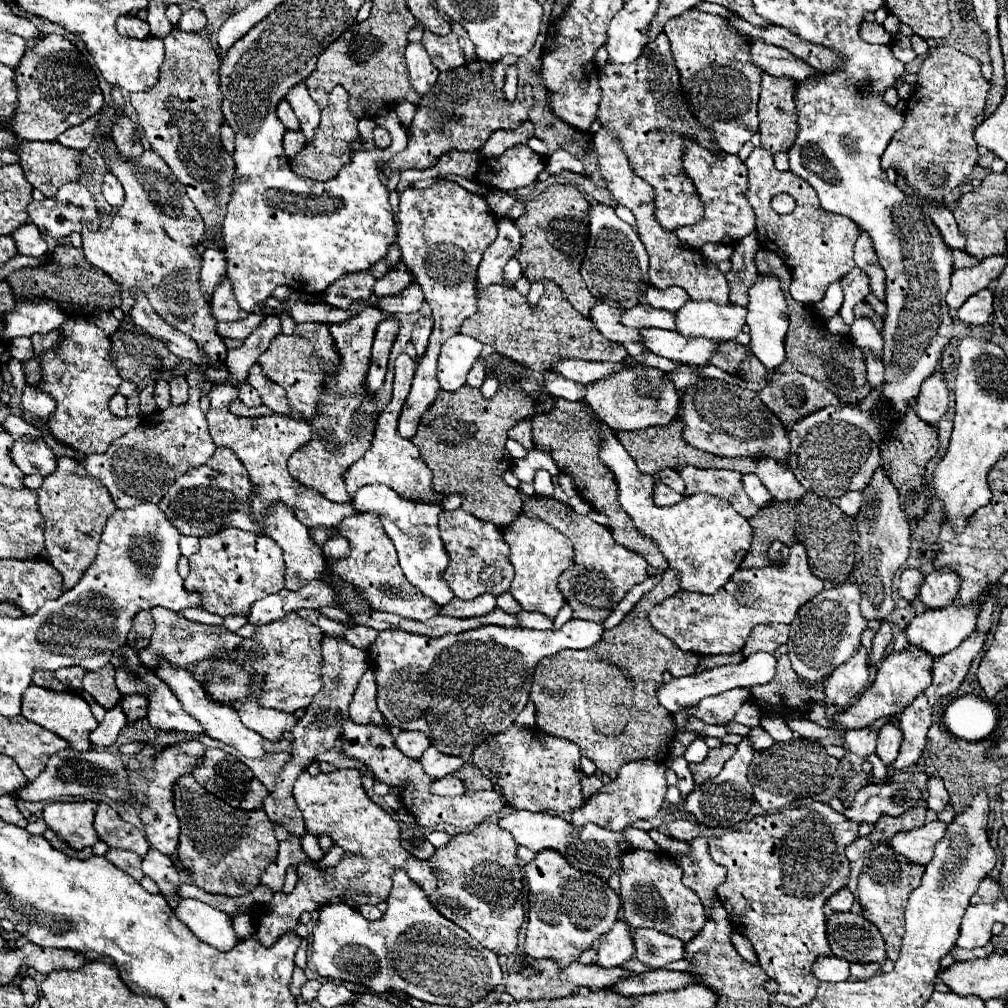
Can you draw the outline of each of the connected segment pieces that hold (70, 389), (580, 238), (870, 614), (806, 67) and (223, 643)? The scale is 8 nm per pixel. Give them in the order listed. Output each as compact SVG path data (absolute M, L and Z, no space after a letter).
M68 318L60 326L60 332L62 342L40 356L42 378L36 384L38 390L56 400L56 412L48 418L50 434L56 442L84 454L102 454L112 440L134 430L140 424L140 418L116 418L108 410L108 402L122 382L110 356L110 336L104 334L90 318Z
M564 184L548 186L536 198L524 202L524 214L516 218L516 226L520 228L522 242L514 258L522 266L522 276L530 282L556 282L572 308L580 310L582 316L588 316L596 304L596 298L588 292L578 272L588 244L588 202L582 192Z
M878 468L870 480L870 486L864 490L864 506L856 516L860 542L856 546L856 564L854 578L862 594L862 616L866 620L882 622L894 608L894 574L904 566L910 554L910 528L908 520L898 502L898 490L888 480L884 468Z
M756 40L756 44L752 44L752 60L772 76L790 76L798 82L808 80L808 76L818 76L818 70L804 60L792 56L784 48L764 44L764 40Z
M152 608L150 614L152 614L152 618L156 622L156 628L154 628L154 634L152 634L152 640L150 640L148 648L144 648L138 654L138 660L140 660L140 664L144 668L148 668L154 674L156 674L156 668L160 668L160 664L164 664L164 662L172 664L174 668L188 670L190 666L194 666L196 662L200 662L204 658L210 658L210 656L216 656L216 654L232 650L242 640L240 636L236 636L230 630L226 630L224 626L192 624L188 620L182 620L182 618L174 616L174 612L164 610L164 608Z

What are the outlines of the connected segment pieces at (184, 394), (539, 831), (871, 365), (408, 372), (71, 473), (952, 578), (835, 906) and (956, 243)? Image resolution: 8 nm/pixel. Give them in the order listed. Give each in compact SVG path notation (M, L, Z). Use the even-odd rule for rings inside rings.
M182 378L170 380L170 394L172 394L172 404L180 406L188 402L188 382Z
M514 810L512 814L500 818L500 828L508 830L514 840L520 846L530 848L532 852L542 852L546 848L560 852L568 864L572 864L574 868L600 876L600 880L610 880L612 874L618 874L622 870L622 860L618 856L618 842L624 840L622 832L612 832L606 830L598 824L586 824L584 828L572 828L570 822L566 822L564 818L556 816L556 814L548 814L548 812L528 812L528 810Z
M864 350L864 356L866 356L866 364L868 364L866 380L868 380L870 388L878 388L882 384L882 360L874 358L868 350Z
M400 354L396 358L396 376L394 376L394 392L392 392L392 400L386 406L384 412L380 412L378 416L378 424L376 424L376 434L374 434L374 442L372 448L366 452L366 456L362 460L358 460L356 464L352 464L352 468L348 468L348 472L344 474L344 482L346 482L346 490L350 496L354 496L358 492L358 488L368 486L368 484L386 484L390 486L396 494L400 494L402 498L408 500L418 500L418 502L428 502L428 504L440 504L442 494L436 494L436 490L432 488L432 472L430 468L424 464L424 460L418 454L418 448L410 442L404 440L398 432L396 432L396 420L400 418L400 408L410 392L410 384L412 384L412 376L416 370L416 362L406 356Z
M58 458L56 470L52 476L44 478L42 488L38 490L38 504L46 520L46 552L52 566L56 566L64 578L62 588L70 590L96 558L104 524L116 506L112 504L110 492L104 488L104 484L100 484L100 480L94 476L88 476L88 472L84 472L84 468L74 458Z
M934 570L926 576L918 598L926 606L926 610L938 610L952 602L958 588L960 588L960 576L948 570Z
M842 888L840 892L836 892L834 896L828 898L828 906L834 910L834 912L848 912L852 908L852 902L854 902L854 896L848 888Z
M920 200L920 202L926 206L926 210L928 210L932 222L934 222L936 228L942 232L946 244L952 246L952 248L964 250L964 236L960 236L958 224L956 224L956 220L954 220L950 208L946 208L944 204L928 204L928 200Z

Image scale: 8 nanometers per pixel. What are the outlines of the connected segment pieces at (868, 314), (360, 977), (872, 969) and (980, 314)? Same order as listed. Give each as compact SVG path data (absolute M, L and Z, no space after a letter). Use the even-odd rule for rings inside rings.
M860 302L860 304L856 304L854 306L854 318L870 318L872 322L874 322L874 326L878 328L878 330L882 330L882 318L874 312L874 308L870 306L870 304L866 304L866 302Z
M396 870L394 888L388 898L388 910L378 922L368 922L362 914L356 914L342 902L326 904L320 908L316 924L312 928L312 962L316 966L316 972L324 978L360 982L374 992L388 992L388 988L394 988L422 1002L444 1006L476 1004L500 984L500 964L496 960L496 954L484 948L466 930L440 916L428 902L426 892L418 888L418 884L412 884L404 870Z
M870 962L870 964L852 964L850 966L850 972L854 978L858 980L866 980L866 978L872 978L874 974L880 972L880 962Z
M980 290L972 298L968 298L958 310L956 316L960 322L968 326L980 326L986 324L992 316L992 292L990 290Z

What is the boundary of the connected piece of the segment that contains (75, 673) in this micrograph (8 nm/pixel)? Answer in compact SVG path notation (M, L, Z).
M72 666L72 668L60 668L60 670L54 672L54 676L60 682L64 682L64 684L68 684L72 688L82 688L84 674L86 674L86 670L84 668L76 668L76 666Z

